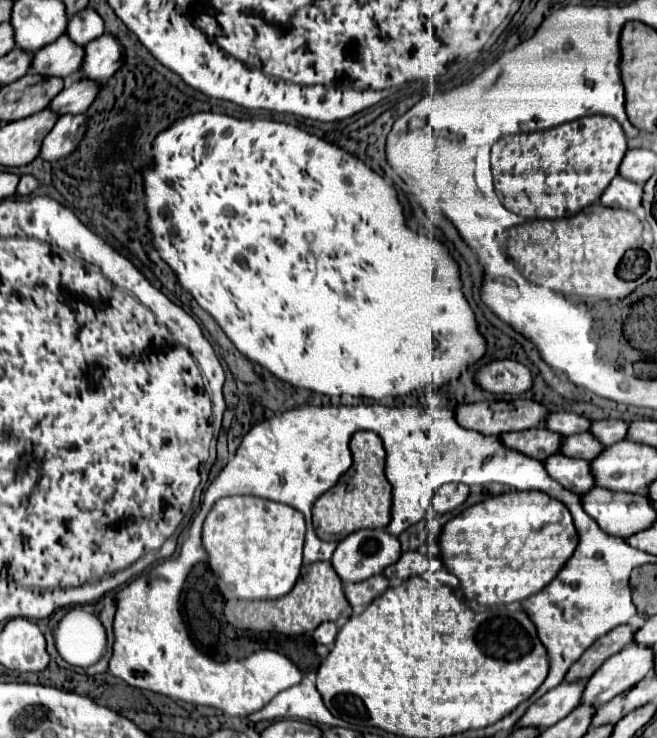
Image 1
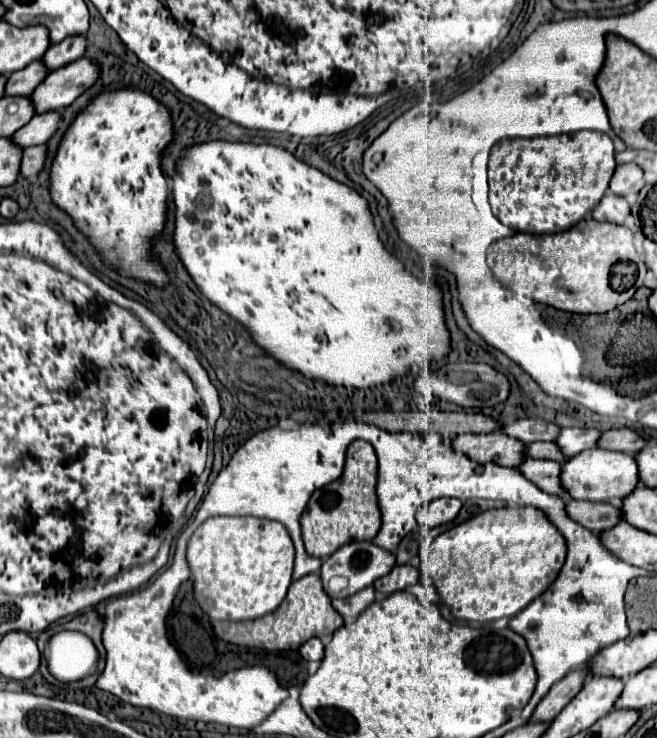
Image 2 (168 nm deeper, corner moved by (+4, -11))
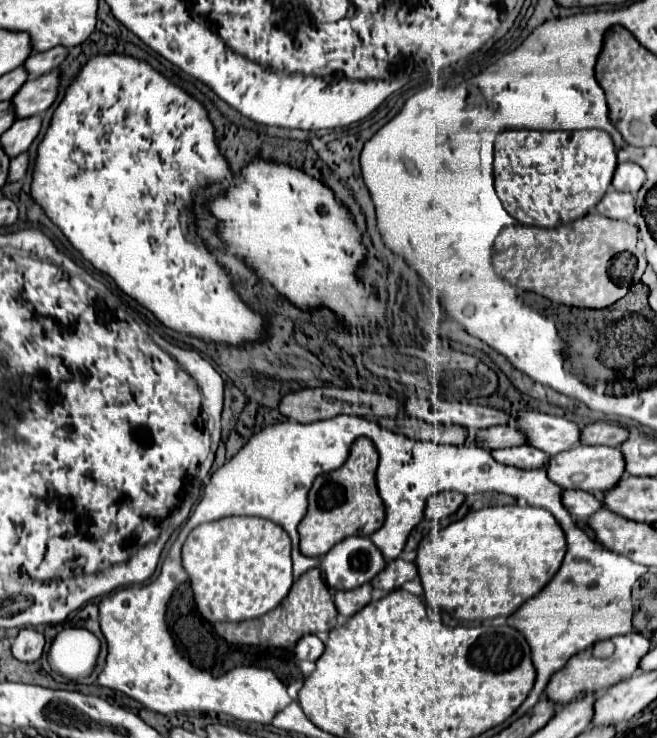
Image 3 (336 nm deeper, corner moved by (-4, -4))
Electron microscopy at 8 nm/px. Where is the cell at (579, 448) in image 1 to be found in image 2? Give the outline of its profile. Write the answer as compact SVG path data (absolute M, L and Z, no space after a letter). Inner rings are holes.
M543 441L527 443L525 453L527 453L527 457L533 457L533 459L553 459L559 463L565 461L565 455L559 451L559 447L555 443L543 443Z

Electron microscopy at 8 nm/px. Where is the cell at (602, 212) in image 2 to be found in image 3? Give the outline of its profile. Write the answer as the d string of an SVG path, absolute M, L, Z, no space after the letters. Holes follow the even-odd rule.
M609 190L603 200L597 204L597 212L607 216L607 218L615 218L615 220L627 220L633 212L635 212L635 200L631 194L627 192L617 192L617 190Z

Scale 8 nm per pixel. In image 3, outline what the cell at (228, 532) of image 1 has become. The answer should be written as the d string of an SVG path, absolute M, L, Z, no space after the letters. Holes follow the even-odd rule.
M227 516L197 526L183 544L183 568L191 578L197 608L209 622L259 618L279 606L293 584L291 538L275 522L257 516Z

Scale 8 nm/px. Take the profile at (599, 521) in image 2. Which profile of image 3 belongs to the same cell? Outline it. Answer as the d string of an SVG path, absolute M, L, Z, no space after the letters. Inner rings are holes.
M563 490L563 506L575 520L587 520L591 518L597 510L603 508L603 502L597 500L589 492L579 492L579 490Z

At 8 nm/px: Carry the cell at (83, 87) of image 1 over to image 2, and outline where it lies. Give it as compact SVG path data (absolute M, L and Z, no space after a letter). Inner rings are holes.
M49 111L45 115L35 115L27 125L21 127L21 131L15 131L15 135L11 135L11 141L21 149L33 147L33 145L43 145L57 129L59 119L61 119L61 115L57 111Z

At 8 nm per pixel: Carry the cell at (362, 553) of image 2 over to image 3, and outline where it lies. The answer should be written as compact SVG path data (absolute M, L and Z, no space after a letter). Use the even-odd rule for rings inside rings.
M349 536L335 544L321 560L329 588L353 590L371 582L387 566L381 550L365 536Z

